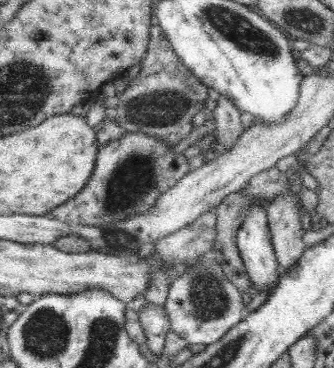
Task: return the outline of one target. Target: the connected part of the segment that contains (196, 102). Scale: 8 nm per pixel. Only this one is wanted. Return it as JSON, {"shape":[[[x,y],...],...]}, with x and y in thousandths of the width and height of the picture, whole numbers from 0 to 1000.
{"shape":[[[476,68],[446,79],[449,122],[419,196],[362,258],[350,329],[383,361],[425,361],[521,397],[578,356],[575,323],[617,293],[623,236],[530,152],[506,103]]]}

